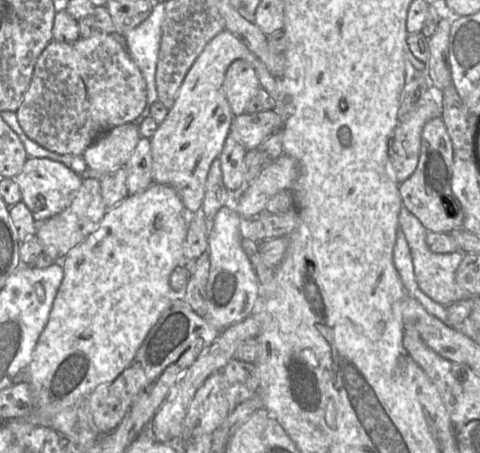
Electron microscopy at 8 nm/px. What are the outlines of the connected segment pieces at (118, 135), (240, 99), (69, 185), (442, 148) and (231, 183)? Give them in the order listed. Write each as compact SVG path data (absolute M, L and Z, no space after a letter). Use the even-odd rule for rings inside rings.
M136 122L116 126L87 147L82 157L89 169L105 174L125 167L140 137Z
M237 59L229 65L224 79L224 91L234 116L246 112L247 104L259 88L259 77L249 62Z
M28 157L22 171L14 179L20 189L21 201L29 208L37 224L63 211L79 190L83 180L81 175L61 162L32 157Z
M440 117L430 119L421 133L421 147L413 174L399 183L403 206L416 216L427 231L449 233L463 228L464 213L451 189L454 149L446 126Z
M229 133L220 153L221 171L226 188L237 195L244 187L243 163L246 149Z

